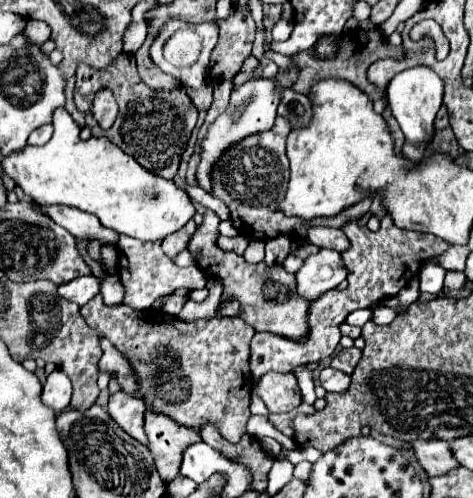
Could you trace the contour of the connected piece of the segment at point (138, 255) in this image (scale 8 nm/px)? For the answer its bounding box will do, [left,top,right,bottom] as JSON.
[119,236,207,310]

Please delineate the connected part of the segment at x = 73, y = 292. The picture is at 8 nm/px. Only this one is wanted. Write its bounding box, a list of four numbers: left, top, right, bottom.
[59,276,99,306]

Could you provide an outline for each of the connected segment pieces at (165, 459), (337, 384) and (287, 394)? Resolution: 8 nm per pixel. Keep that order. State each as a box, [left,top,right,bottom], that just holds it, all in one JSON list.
[[145,408,201,480],[319,368,351,394],[255,372,301,412]]

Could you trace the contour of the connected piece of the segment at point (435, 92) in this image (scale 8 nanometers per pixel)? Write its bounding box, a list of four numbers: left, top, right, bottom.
[387,66,443,142]

